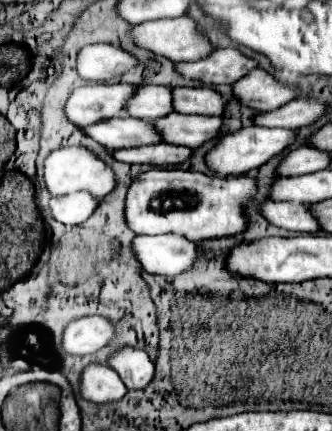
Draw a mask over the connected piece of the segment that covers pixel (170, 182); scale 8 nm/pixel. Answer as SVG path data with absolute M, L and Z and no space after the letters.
M153 167L129 187L125 217L137 235L161 235L179 231L189 239L229 237L247 231L247 209L255 203L257 187L257 177L251 175L219 177L177 167Z

